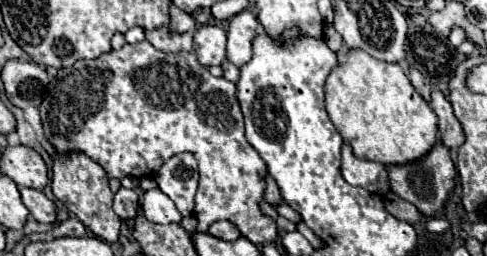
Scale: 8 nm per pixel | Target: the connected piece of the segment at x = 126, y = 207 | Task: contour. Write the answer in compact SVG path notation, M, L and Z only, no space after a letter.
M121 187L117 193L115 193L115 199L113 199L113 211L119 215L119 219L127 221L127 219L133 219L139 211L139 199L137 199L137 193L133 189L125 189Z

